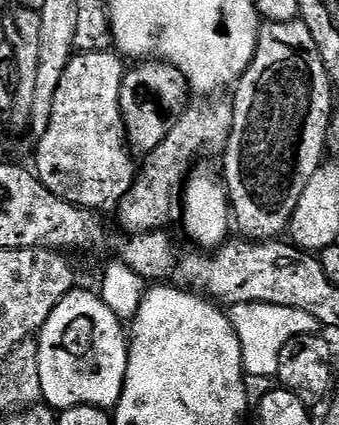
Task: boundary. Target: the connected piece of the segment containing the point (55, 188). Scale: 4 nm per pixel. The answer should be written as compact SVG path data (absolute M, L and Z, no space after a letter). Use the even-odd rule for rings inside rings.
M114 53L107 58L85 58L82 54L75 54L71 63L65 68L61 82L57 84L57 92L53 96L53 104L49 122L43 134L38 135L39 151L35 154L34 169L37 171L40 183L61 200L71 205L86 208L95 212L98 206L118 204L131 189L131 183L137 177L137 166L128 151L124 137L122 114L119 111L119 97L115 95L115 62L111 62ZM87 78L111 78L111 96L103 98L89 98L87 90L77 90L75 84Z

